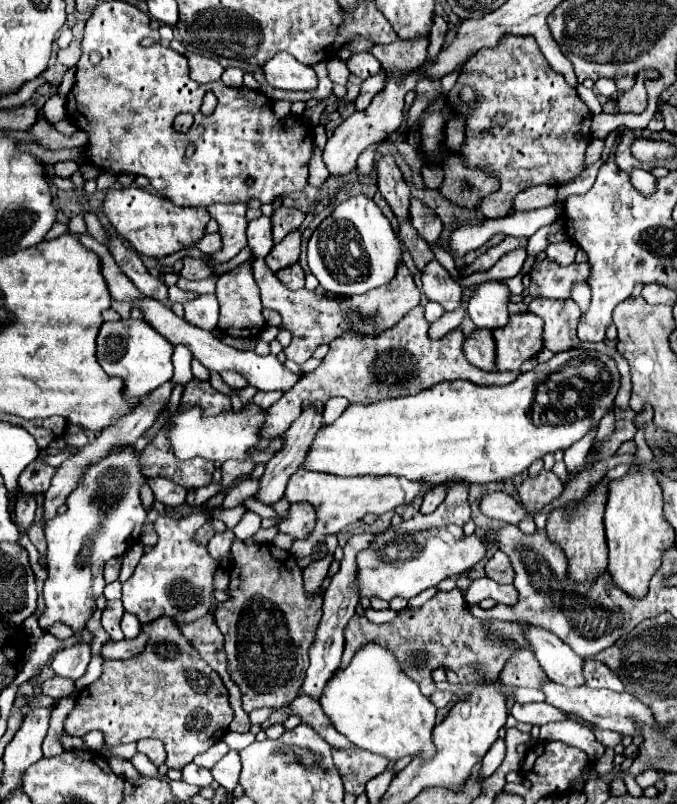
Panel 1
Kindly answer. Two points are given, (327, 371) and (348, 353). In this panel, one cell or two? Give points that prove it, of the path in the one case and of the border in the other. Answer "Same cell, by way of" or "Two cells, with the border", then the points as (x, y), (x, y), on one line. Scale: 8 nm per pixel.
Same cell, by way of (337, 359)

